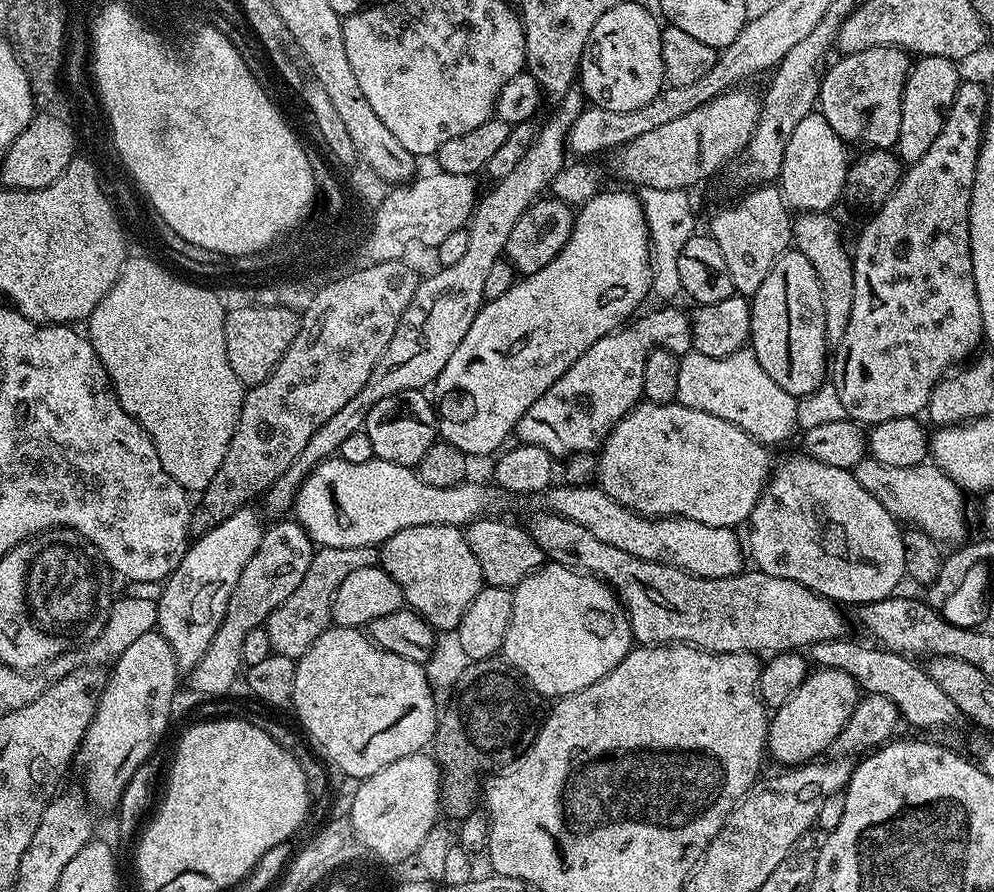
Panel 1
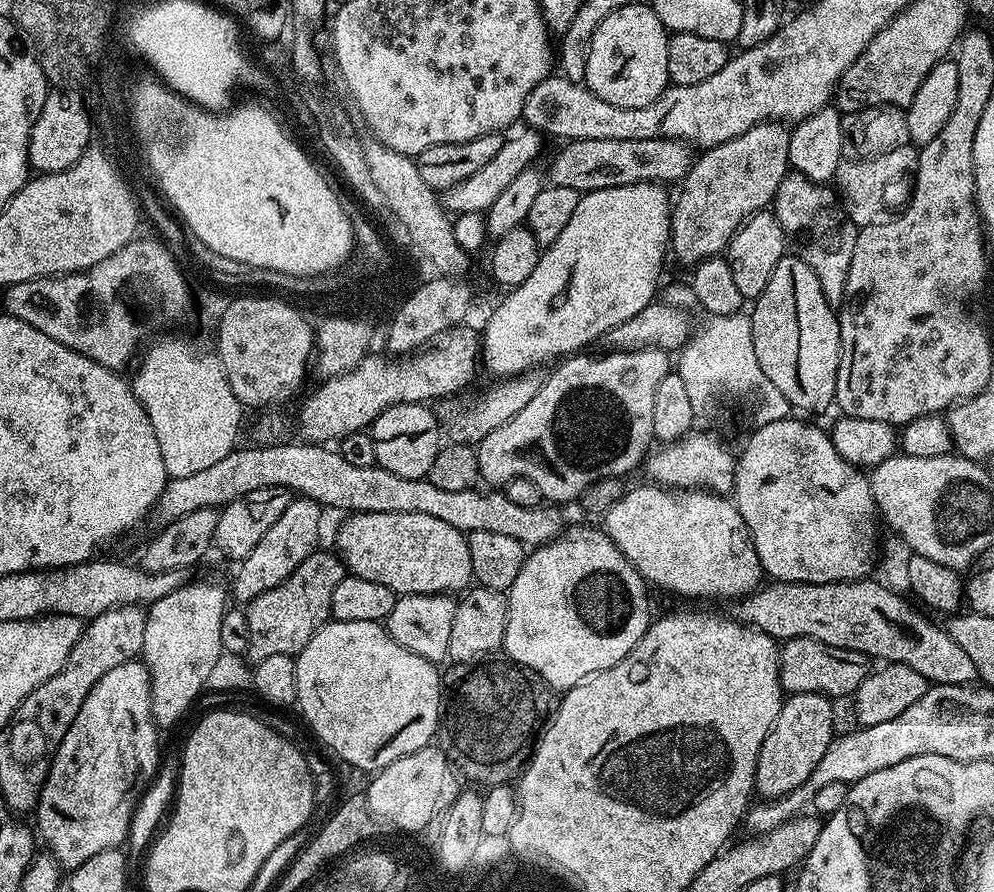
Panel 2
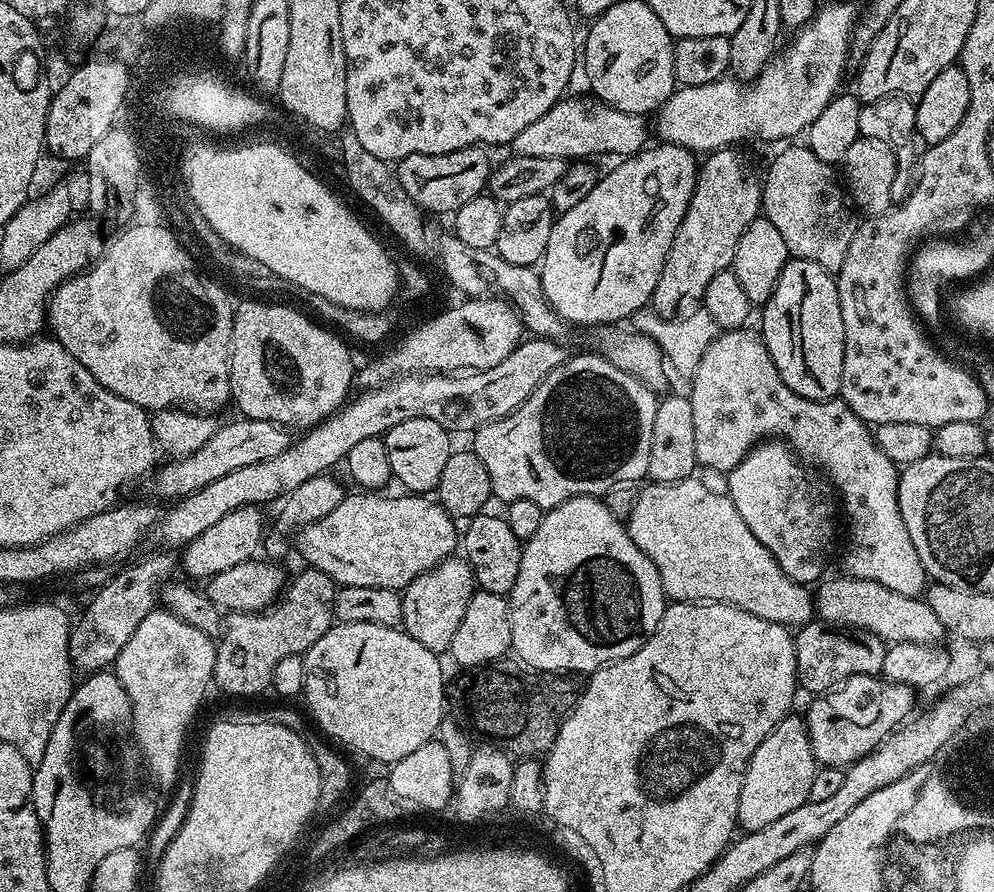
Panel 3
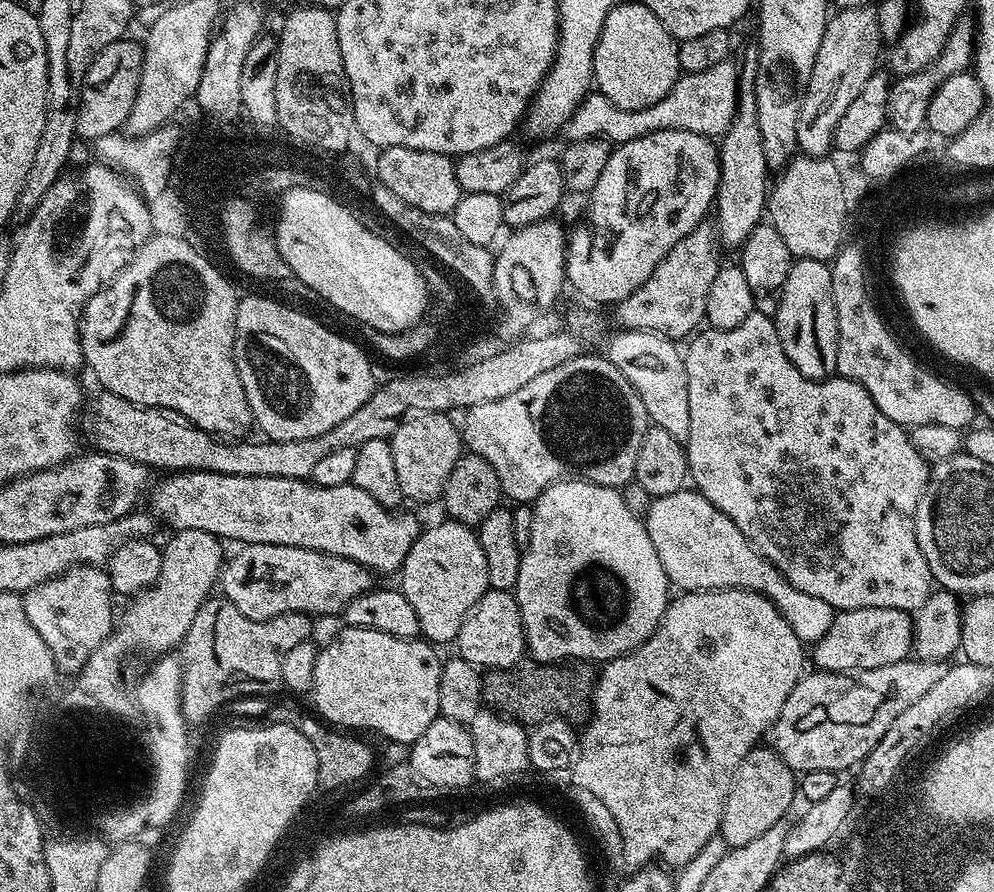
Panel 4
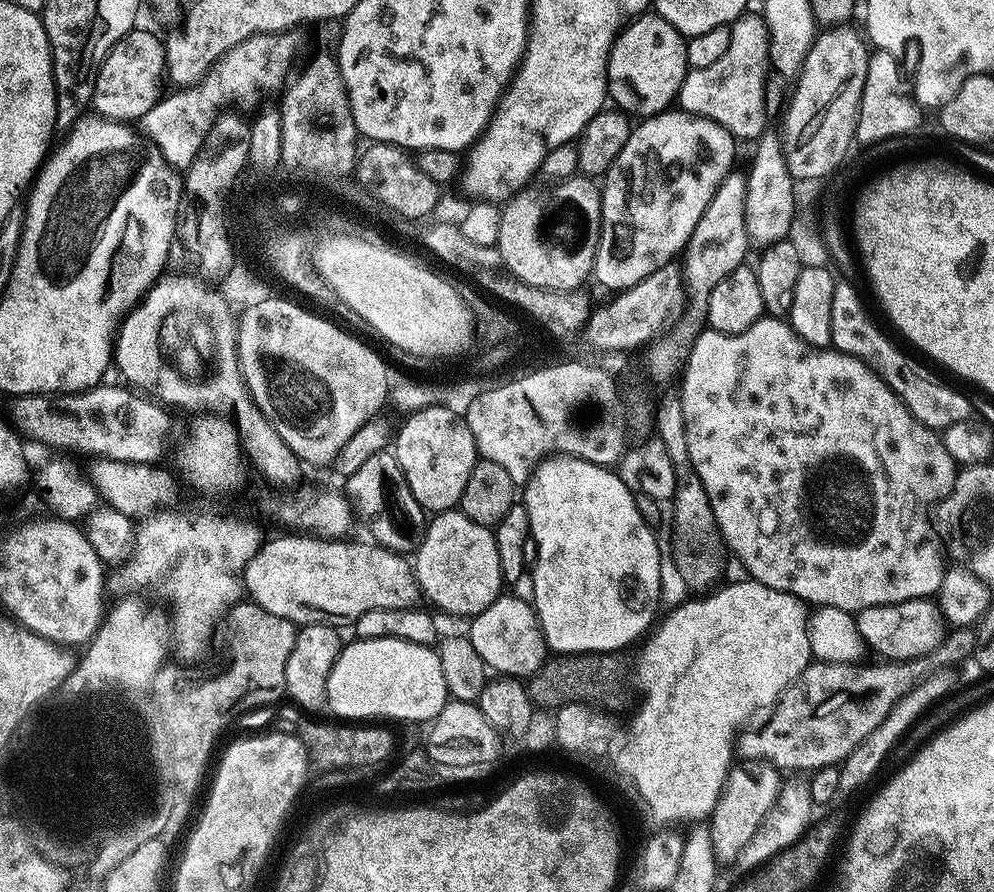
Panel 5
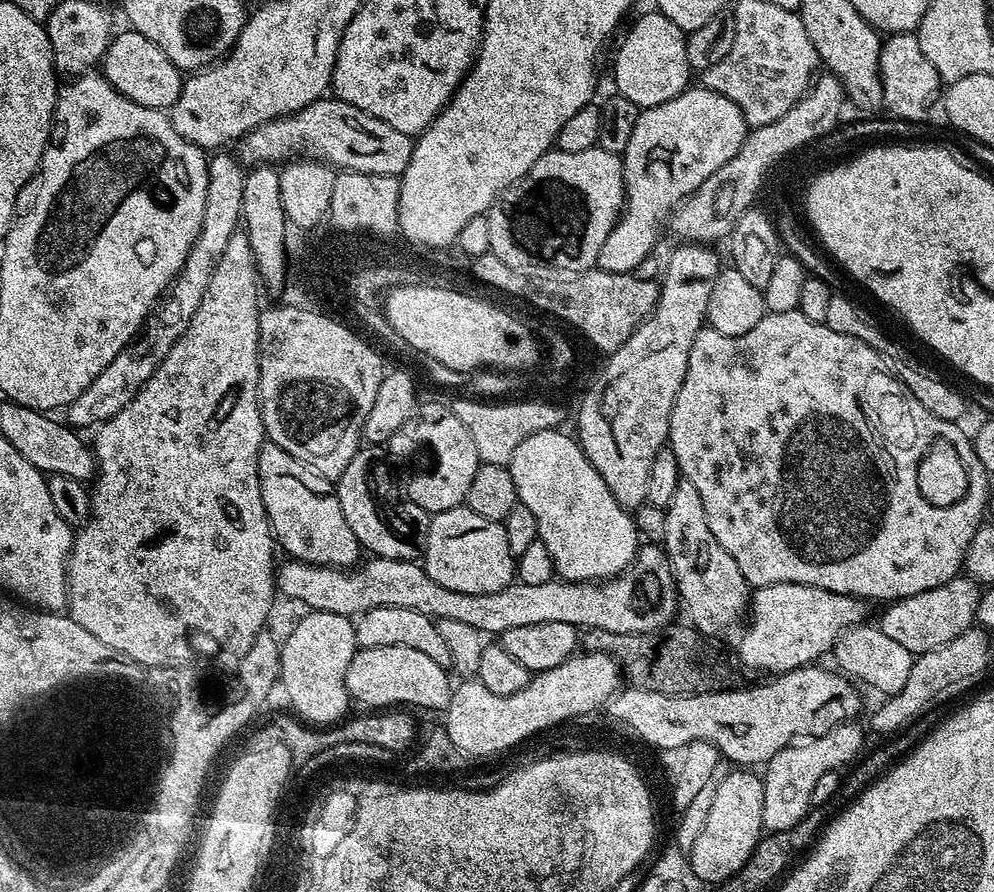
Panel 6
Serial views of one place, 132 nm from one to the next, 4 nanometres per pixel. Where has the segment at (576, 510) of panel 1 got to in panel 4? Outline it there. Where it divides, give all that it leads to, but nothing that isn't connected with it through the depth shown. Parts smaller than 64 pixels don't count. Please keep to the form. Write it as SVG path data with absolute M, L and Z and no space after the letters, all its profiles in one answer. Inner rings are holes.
M685 490L666 494L653 499L648 507L646 517L650 542L654 542L654 550L658 550L658 558L662 562L662 570L666 570L668 583L673 589L685 592L710 592L718 588L745 588L751 592L762 594L777 610L790 622L790 630L798 634L801 644L814 646L830 630L834 609L830 602L822 602L822 598L810 598L810 594L802 594L802 590L794 590L790 582L780 574L769 560L762 558L756 552L756 547L740 533L738 526L718 510L702 495L695 490Z

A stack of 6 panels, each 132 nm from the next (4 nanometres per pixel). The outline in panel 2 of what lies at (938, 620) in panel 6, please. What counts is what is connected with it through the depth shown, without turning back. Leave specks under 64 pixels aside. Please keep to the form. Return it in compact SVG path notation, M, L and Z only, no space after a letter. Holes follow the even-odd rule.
M814 638L785 640L780 648L780 687L788 694L823 694L829 698L848 698L858 690L858 686L862 686L869 671L869 657L854 650L826 646Z

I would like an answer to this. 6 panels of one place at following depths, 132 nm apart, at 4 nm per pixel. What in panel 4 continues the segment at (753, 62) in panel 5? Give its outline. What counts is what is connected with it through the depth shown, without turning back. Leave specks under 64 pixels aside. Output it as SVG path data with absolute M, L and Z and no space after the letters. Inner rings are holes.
M729 58L718 62L718 66L710 66L710 70L702 74L681 75L662 102L654 102L654 106L642 110L622 110L604 96L589 94L568 120L567 139L572 142L606 140L609 145L615 146L660 130L688 130L709 138L722 138L732 125L742 87L740 70L734 60Z

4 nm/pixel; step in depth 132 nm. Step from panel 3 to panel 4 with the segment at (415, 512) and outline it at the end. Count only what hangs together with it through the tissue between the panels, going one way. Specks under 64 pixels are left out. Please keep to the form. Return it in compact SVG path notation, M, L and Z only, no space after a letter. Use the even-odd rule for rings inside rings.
M177 471L164 476L160 485L153 487L151 515L161 525L169 524L169 529L206 530L221 541L237 540L237 545L273 544L274 546L298 546L338 558L350 558L362 566L371 568L373 573L399 573L404 567L404 560L422 533L422 526L405 510L383 508L366 490L357 484L347 483L342 486L323 488L307 479L295 480L286 477L238 477L226 474Z

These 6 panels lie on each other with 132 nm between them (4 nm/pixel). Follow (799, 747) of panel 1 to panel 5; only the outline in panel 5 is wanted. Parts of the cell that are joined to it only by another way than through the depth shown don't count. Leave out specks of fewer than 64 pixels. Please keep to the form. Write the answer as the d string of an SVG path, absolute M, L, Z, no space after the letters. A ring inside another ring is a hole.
M741 759L733 763L710 817L714 854L721 865L731 865L738 854L742 854L746 842L754 838L754 830L762 826L762 818L766 818L768 811L776 804L781 783L781 769L764 760Z

